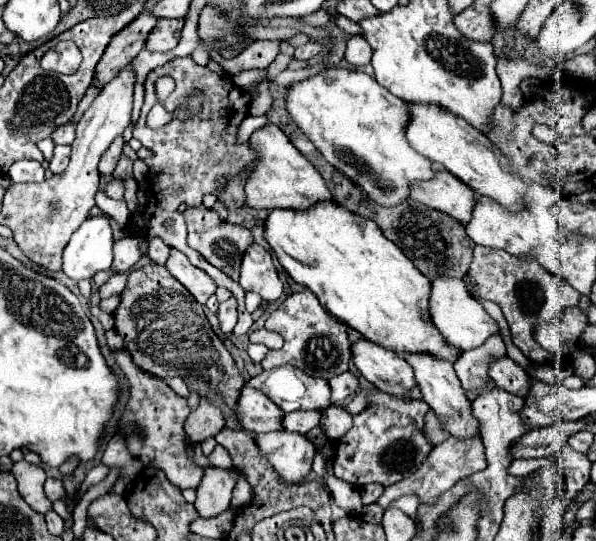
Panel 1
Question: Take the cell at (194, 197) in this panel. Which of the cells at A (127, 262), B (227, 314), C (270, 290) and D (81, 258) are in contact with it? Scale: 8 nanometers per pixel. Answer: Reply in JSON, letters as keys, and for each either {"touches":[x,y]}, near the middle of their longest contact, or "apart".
{"A":{"touches":[132,235]},"B":{"touches":[238,314]},"C":{"touches":[242,286]},"D":{"touches":[111,229]}}

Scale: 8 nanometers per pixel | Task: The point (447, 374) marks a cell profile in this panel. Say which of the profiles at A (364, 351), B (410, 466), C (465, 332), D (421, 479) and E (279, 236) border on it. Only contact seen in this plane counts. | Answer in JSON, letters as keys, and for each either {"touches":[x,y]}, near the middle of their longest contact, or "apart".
{"A":{"touches":[412,369]},"B":{"touches":[426,403]},"C":"apart","D":{"touches":[463,439]},"E":{"touches":[430,355]}}

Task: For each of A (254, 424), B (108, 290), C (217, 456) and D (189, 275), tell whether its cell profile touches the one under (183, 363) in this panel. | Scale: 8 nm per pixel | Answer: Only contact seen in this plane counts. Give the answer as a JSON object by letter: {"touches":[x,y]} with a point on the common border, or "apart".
{"A":{"touches":[239,397]},"B":{"touches":[126,284]},"C":"apart","D":{"touches":[183,286]}}

